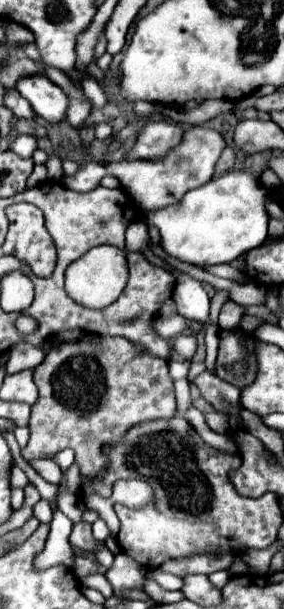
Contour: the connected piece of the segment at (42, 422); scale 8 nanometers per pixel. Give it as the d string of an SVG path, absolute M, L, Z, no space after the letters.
M100 337L98 343L66 341L46 353L44 361L34 369L34 381L40 395L30 413L30 439L22 449L24 461L48 459L66 447L74 449L75 463L80 465L82 500L116 535L118 517L112 501L98 497L91 485L106 465L102 445L120 441L140 421L174 417L176 401L168 363L124 337Z

